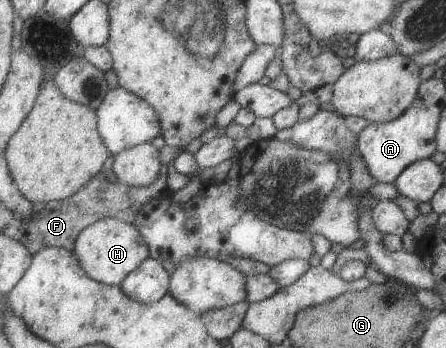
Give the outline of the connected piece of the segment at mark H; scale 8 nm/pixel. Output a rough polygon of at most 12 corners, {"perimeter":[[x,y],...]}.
{"perimeter":[[117,217],[84,228],[75,252],[91,278],[123,283],[151,257]]}

